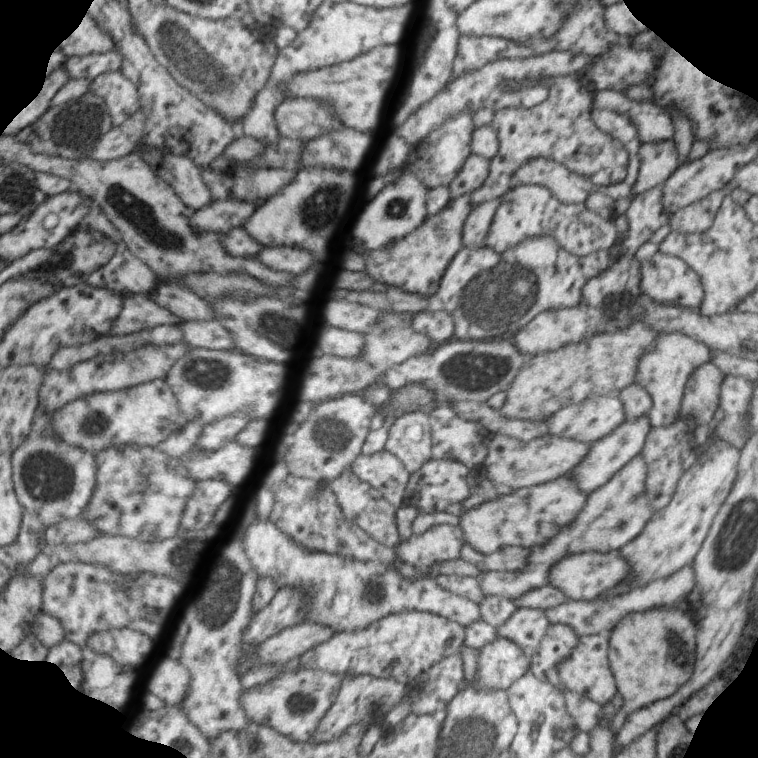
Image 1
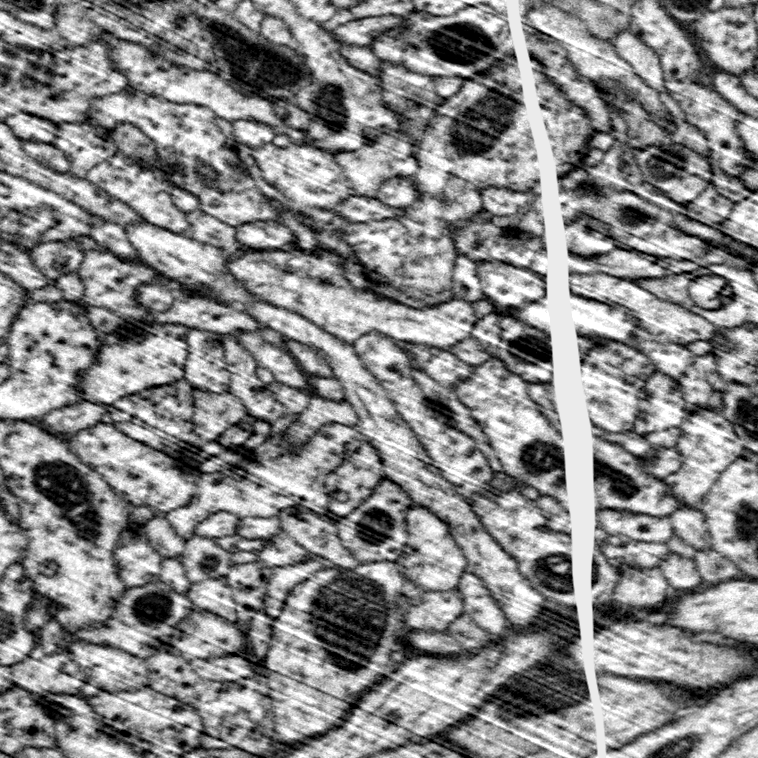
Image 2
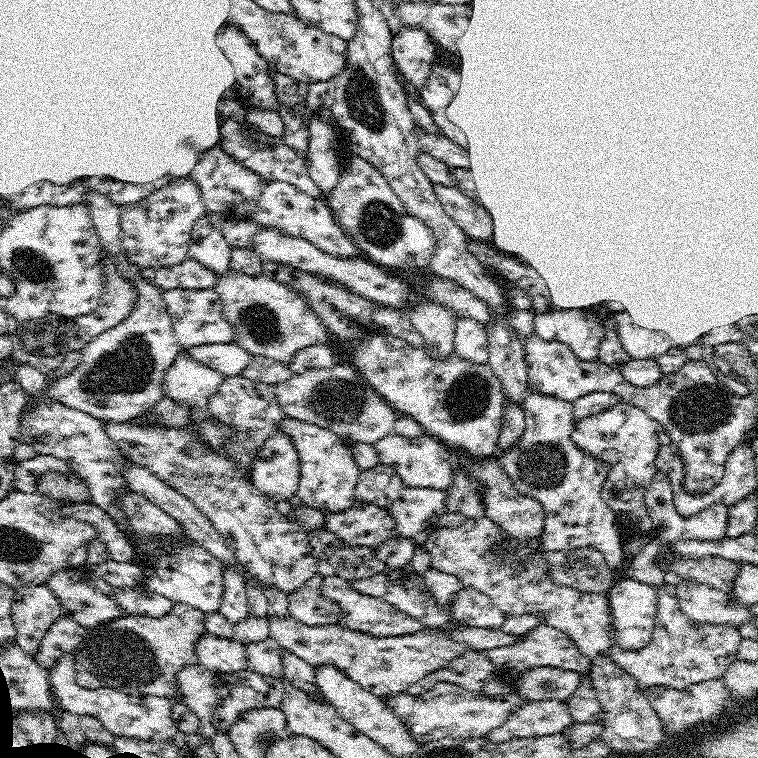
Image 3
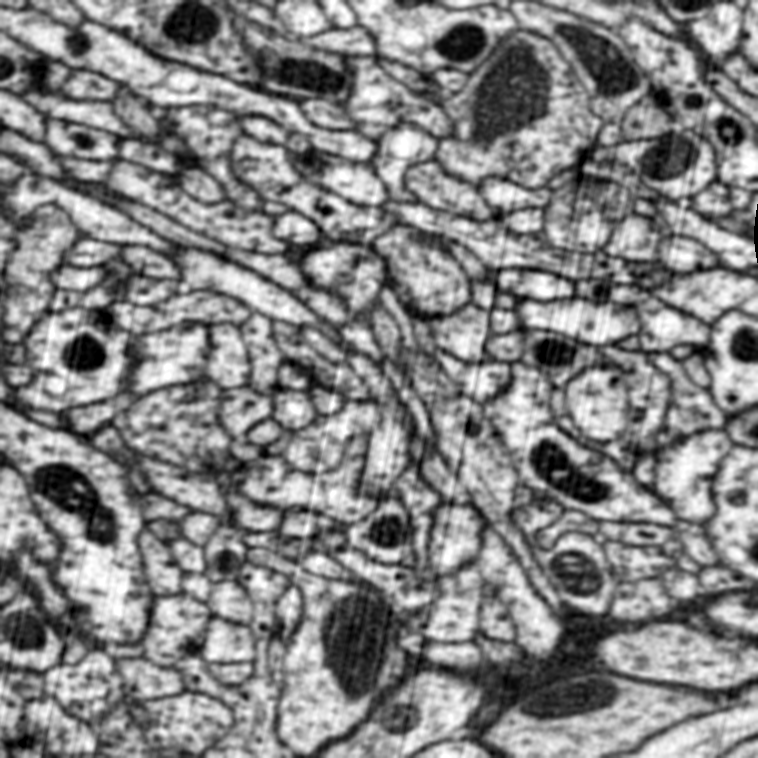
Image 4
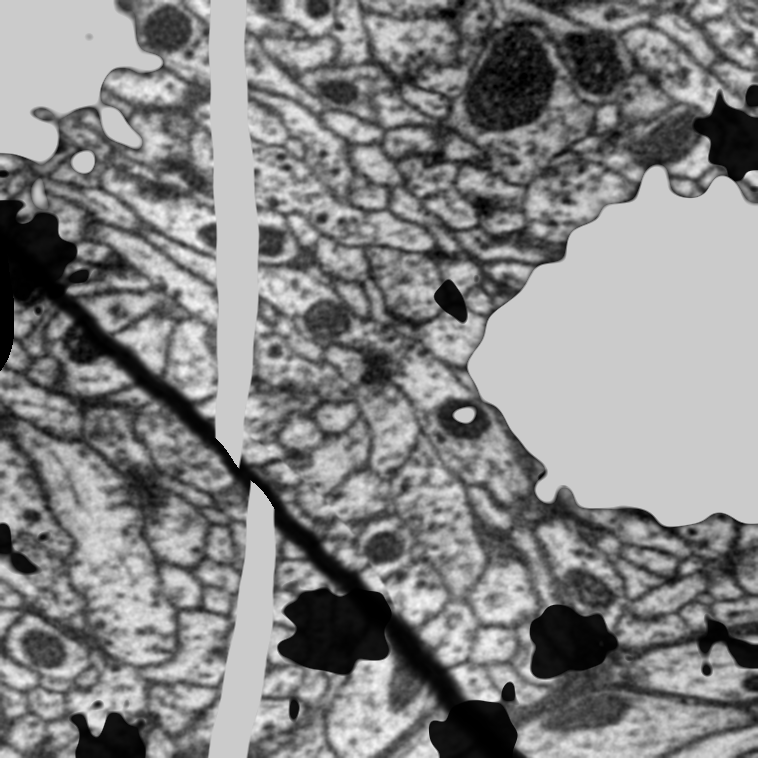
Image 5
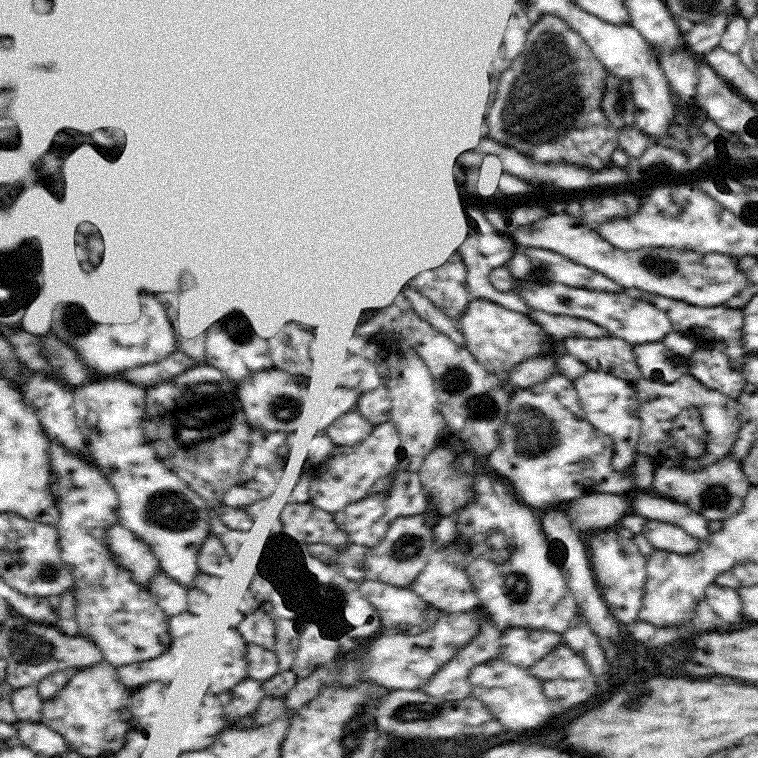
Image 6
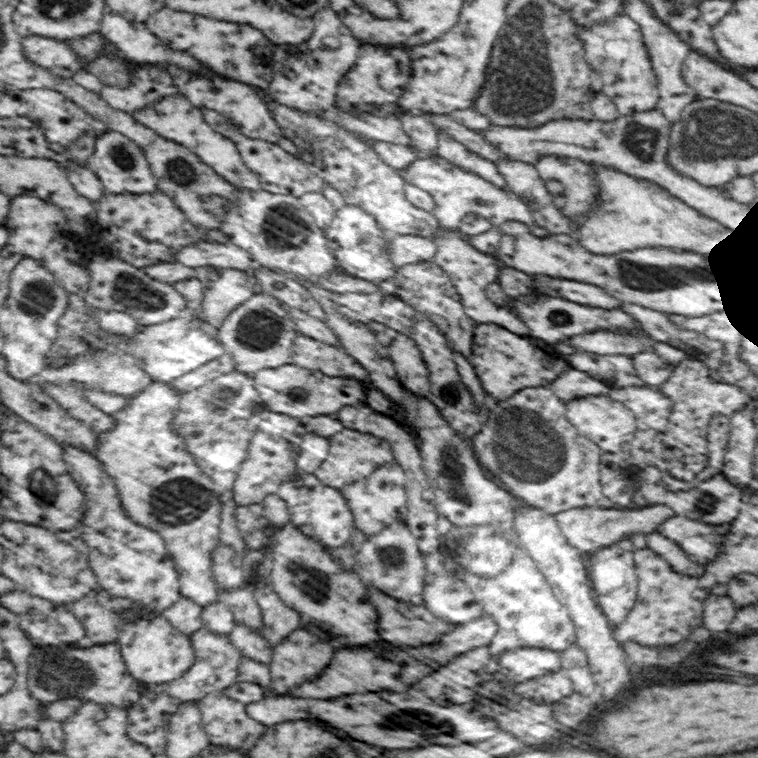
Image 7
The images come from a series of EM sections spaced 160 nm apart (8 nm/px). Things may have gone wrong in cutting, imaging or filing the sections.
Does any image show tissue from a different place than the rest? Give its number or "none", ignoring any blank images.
none

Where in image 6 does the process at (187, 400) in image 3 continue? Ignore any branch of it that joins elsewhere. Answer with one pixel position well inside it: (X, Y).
(166, 512)

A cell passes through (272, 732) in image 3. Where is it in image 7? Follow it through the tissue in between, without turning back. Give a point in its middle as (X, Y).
(226, 721)

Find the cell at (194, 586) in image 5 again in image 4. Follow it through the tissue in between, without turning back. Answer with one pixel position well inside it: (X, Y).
(164, 576)

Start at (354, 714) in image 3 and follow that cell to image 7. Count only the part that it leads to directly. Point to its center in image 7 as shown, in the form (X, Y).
(301, 657)

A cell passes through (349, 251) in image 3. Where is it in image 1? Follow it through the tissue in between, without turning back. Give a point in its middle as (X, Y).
(238, 381)

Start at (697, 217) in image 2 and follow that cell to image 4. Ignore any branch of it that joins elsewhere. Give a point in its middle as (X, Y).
(716, 201)

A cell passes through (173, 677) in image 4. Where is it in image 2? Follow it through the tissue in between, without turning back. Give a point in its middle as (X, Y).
(114, 670)

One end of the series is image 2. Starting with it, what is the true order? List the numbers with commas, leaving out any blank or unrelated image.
2, 4, 5, 6, 7, 1, 3

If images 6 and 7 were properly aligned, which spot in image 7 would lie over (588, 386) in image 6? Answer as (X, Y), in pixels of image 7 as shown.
(577, 398)

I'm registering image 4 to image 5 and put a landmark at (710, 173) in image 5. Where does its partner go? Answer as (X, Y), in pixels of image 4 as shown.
(723, 185)

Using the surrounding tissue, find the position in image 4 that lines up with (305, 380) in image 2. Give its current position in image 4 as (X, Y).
(321, 378)

